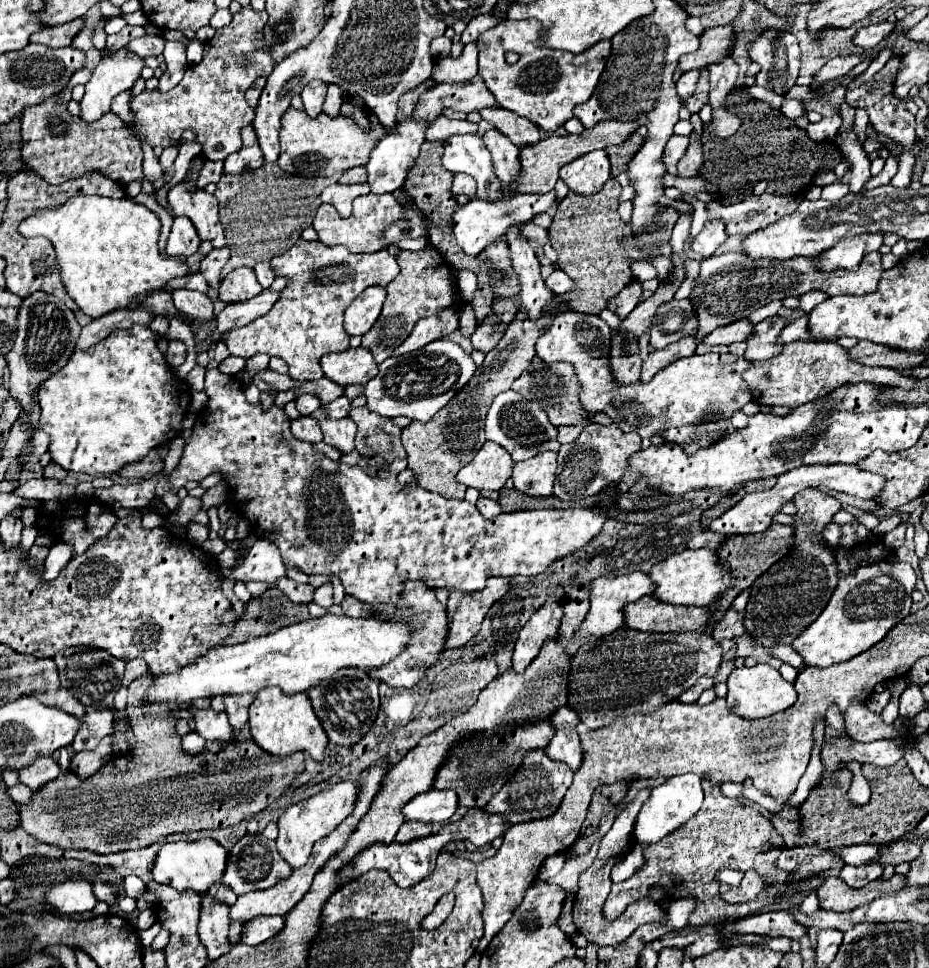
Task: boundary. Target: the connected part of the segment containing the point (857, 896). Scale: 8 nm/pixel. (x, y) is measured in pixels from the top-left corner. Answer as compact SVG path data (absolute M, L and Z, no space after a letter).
M893 875L891 879L875 879L875 881L869 881L861 889L853 889L853 887L845 885L839 877L827 877L817 889L817 897L819 897L821 909L851 911L851 909L857 909L857 907L873 901L875 897L879 897L883 893L899 891L905 885L907 885L905 875Z

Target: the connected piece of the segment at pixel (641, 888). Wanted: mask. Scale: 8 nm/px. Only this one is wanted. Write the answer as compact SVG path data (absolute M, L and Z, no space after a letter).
M703 779L703 791L705 791L705 801L699 813L691 821L675 829L675 833L669 833L657 845L643 847L645 865L631 879L623 883L613 883L611 893L603 905L603 913L607 919L617 919L627 909L629 903L635 903L635 899L647 897L647 889L651 885L661 885L669 897L687 897L693 893L697 897L697 907L695 907L695 913L689 915L689 925L697 925L697 927L715 925L715 923L721 923L723 919L745 917L779 899L777 889L775 889L775 897L771 897L771 891L767 891L757 901L745 903L745 905L727 905L719 897L719 883L715 881L715 875L725 867L731 867L737 871L753 869L759 875L767 877L769 885L773 887L787 881L789 873L777 871L773 865L773 861L777 859L785 843L783 843L783 837L771 825L771 821L761 813L757 813L755 809L743 805L741 799L723 797L719 793L719 787L707 783L707 779Z

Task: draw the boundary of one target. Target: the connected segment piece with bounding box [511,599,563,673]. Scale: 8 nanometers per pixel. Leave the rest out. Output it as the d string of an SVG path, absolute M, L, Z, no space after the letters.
M557 599L545 601L545 605L523 625L519 639L515 643L513 651L513 671L523 673L531 661L537 657L537 653L543 649L547 641L553 641L559 631L561 621L561 605Z

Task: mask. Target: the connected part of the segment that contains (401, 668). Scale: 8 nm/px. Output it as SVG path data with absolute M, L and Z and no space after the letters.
M405 579L403 593L401 593L401 599L399 599L399 605L397 605L395 613L391 615L391 621L407 625L411 629L411 641L409 641L407 649L403 649L403 653L399 653L399 657L395 657L387 665L381 665L379 669L369 669L367 675L371 679L385 681L391 687L413 687L425 675L425 669L429 665L437 663L439 653L443 651L443 641L445 641L445 635L447 635L445 607L437 601L435 591L427 589L423 585L423 581Z

